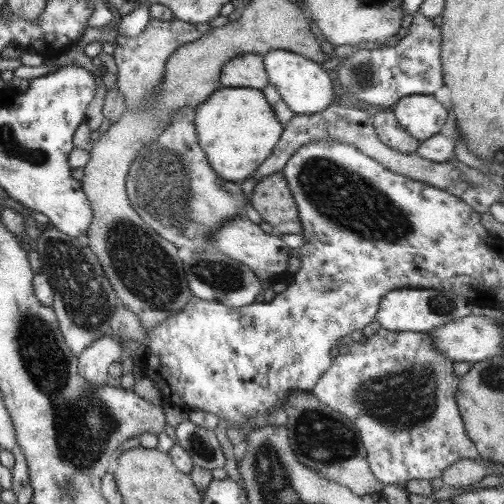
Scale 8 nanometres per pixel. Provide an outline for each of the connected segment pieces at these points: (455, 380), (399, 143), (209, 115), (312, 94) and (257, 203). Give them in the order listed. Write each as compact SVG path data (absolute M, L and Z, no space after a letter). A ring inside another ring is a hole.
M379 327L378 330L367 338L363 344L358 343L358 340L355 337L346 349L343 349L343 351L336 357L333 357L331 364L323 373L323 376L319 378L315 383L315 386L309 392L313 393L313 396L319 402L340 412L343 416L346 416L353 425L355 425L366 452L369 470L371 470L373 476L381 484L404 488L405 482L409 482L409 480L431 480L432 478L440 478L442 472L450 464L453 464L462 458L479 459L475 445L471 442L471 439L465 432L465 427L459 409L457 408L457 403L455 402L455 395L457 394L460 376L453 373L453 363L454 362L451 359L448 359L434 347L429 333L407 331L393 332Z
M377 111L372 116L377 138L389 148L402 153L415 153L420 141L413 138L390 111Z
M223 86L195 108L194 125L211 170L230 184L240 184L253 174L271 154L283 128L260 90Z
M285 50L268 51L262 57L262 64L268 84L275 88L293 115L315 114L333 104L333 84L329 80L327 66L317 65L307 58Z
M281 171L263 176L249 196L251 206L277 234L300 234L298 210Z

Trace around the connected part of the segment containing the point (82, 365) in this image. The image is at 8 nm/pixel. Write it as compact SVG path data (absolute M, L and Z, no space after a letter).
M105 336L97 338L77 356L79 376L92 386L103 386L107 382L109 364L119 361L121 355L118 339Z

